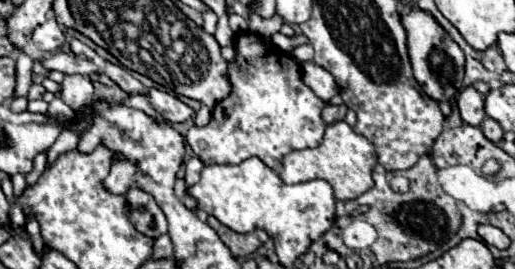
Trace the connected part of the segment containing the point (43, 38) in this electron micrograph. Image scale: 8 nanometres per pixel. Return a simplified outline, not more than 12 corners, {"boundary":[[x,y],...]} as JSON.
{"boundary":[[55,18],[33,32],[33,44],[43,52],[57,52],[65,36]]}

